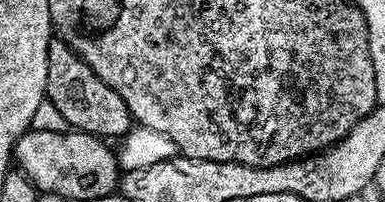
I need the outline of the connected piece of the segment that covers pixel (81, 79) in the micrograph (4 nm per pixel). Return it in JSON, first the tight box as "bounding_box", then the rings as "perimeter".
{"bounding_box":[46,39,132,139],"perimeter":[[[57,39],[51,40],[48,47],[48,79],[46,80],[46,101],[64,120],[71,130],[90,133],[94,137],[111,139],[122,137],[132,126],[132,118],[124,99],[108,87],[77,57],[65,43]]]}

